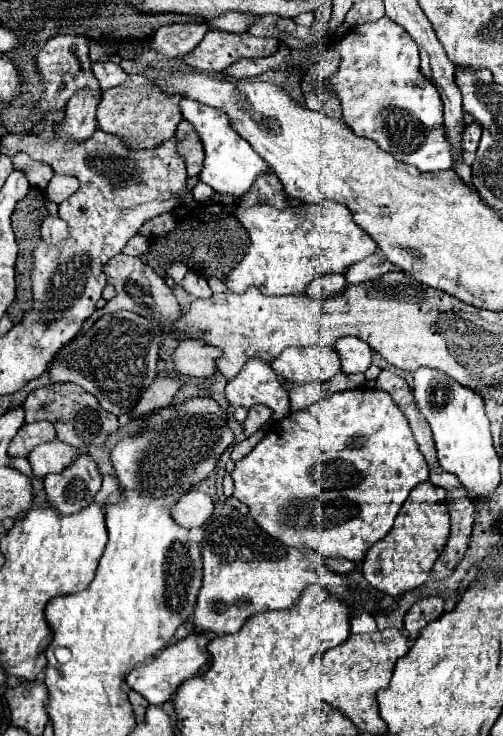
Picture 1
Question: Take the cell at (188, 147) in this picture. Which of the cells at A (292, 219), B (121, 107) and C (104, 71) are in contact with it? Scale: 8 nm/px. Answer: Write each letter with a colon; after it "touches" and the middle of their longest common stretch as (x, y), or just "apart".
A: apart
B: touches (176, 127)
C: apart

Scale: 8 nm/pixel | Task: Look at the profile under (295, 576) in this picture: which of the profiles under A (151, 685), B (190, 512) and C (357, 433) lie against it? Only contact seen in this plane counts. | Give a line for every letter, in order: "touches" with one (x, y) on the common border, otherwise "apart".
A: touches (208, 633)
B: touches (208, 519)
C: touches (280, 541)

